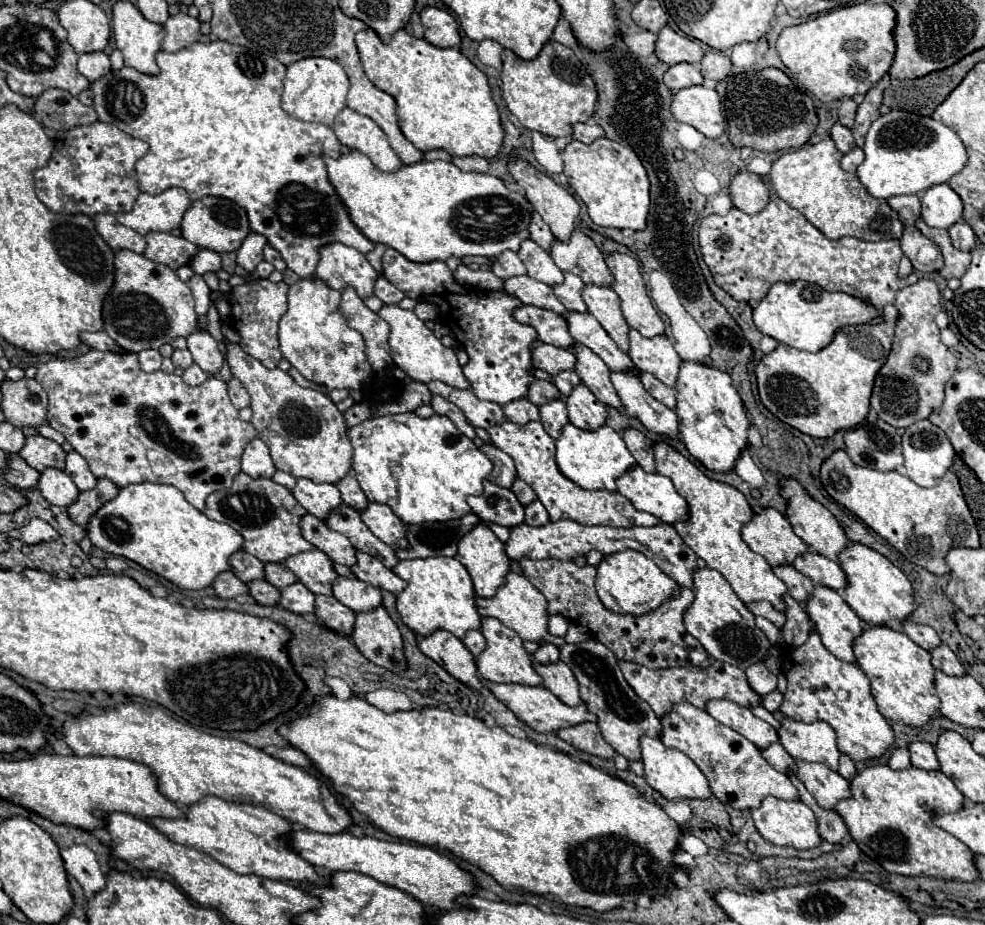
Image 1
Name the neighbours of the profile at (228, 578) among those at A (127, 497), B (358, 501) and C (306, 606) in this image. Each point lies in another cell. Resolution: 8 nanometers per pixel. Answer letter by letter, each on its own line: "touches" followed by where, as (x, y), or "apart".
A: touches (218, 574)
B: apart
C: apart

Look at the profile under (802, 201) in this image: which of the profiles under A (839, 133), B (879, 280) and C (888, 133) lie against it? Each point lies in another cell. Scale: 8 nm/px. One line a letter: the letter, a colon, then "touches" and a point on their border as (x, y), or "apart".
A: touches (836, 146)
B: touches (822, 232)
C: touches (866, 188)

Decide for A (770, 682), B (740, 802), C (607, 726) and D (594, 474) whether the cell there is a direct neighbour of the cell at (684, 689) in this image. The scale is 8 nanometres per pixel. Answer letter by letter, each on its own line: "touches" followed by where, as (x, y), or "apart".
A: touches (750, 685)
B: touches (682, 702)
C: touches (635, 692)
D: apart

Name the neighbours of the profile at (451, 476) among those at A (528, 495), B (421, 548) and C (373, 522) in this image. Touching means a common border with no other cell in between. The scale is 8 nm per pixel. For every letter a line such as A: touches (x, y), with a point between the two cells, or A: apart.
A: apart
B: touches (438, 521)
C: touches (391, 509)

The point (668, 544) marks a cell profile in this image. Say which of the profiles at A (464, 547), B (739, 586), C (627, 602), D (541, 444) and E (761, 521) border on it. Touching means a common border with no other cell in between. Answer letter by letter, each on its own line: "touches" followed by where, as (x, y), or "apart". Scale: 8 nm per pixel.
A: touches (506, 554)
B: touches (685, 542)
C: touches (648, 558)
D: touches (604, 525)
E: apart

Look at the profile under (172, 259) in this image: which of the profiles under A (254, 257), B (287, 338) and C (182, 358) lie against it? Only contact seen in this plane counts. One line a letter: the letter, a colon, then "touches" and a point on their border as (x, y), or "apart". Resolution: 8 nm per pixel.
A: apart
B: apart
C: apart

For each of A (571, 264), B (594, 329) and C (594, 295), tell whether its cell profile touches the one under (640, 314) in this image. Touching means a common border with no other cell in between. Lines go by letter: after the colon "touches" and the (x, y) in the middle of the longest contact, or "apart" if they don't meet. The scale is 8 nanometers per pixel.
A: touches (608, 268)
B: apart
C: touches (619, 306)

